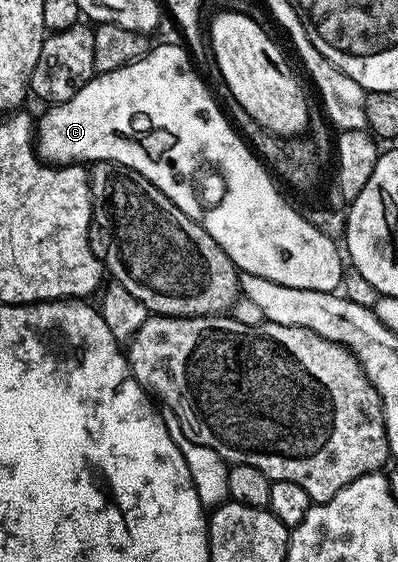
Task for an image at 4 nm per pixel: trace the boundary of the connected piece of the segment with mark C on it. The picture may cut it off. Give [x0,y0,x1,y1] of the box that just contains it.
[34,43,340,292]

